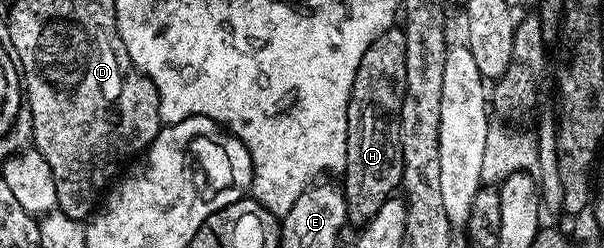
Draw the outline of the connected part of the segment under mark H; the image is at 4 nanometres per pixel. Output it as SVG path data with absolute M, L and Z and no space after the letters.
M401 29L384 31L363 53L363 61L359 61L359 69L355 73L355 81L351 89L351 97L347 105L347 161L343 172L343 190L345 192L345 217L350 224L364 225L394 194L393 190L401 187L403 177L403 153L399 137L399 121L403 109L403 97L407 89L407 41Z

